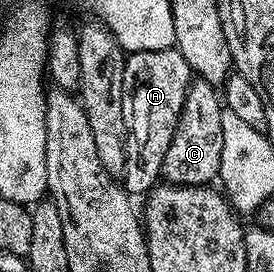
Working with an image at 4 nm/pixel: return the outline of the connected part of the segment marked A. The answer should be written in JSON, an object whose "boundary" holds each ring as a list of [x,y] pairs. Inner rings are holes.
{"boundary":[[[175,47],[160,51],[133,51],[127,55],[123,82],[123,111],[127,115],[127,156],[121,176],[123,190],[132,197],[155,190],[163,173],[165,152],[179,124],[187,88],[193,82],[191,66]]]}

